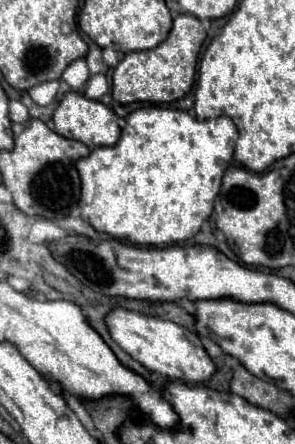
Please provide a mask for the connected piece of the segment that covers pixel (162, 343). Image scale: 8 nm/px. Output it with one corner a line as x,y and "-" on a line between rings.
113,309
105,321
107,321
113,341
149,371
161,373
169,379
177,379
183,383
205,383
217,371
199,335
189,331
187,327
181,327
173,321
157,319
151,315
143,315
137,311
127,311
127,309

